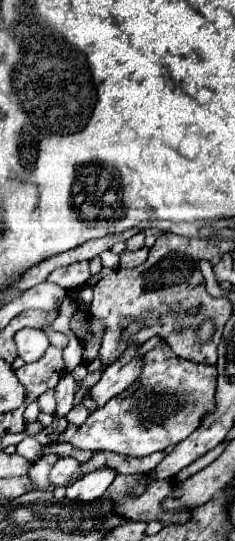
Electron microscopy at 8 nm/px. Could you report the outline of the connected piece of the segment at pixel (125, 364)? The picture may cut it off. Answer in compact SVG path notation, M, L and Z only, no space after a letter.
M138 347L126 349L122 359L118 363L106 367L102 371L100 381L90 389L90 397L98 409L104 407L104 403L108 403L122 389L130 387L130 383L134 383L134 379L138 379L138 371L142 369L142 363L140 363L142 359L134 359L136 349Z

